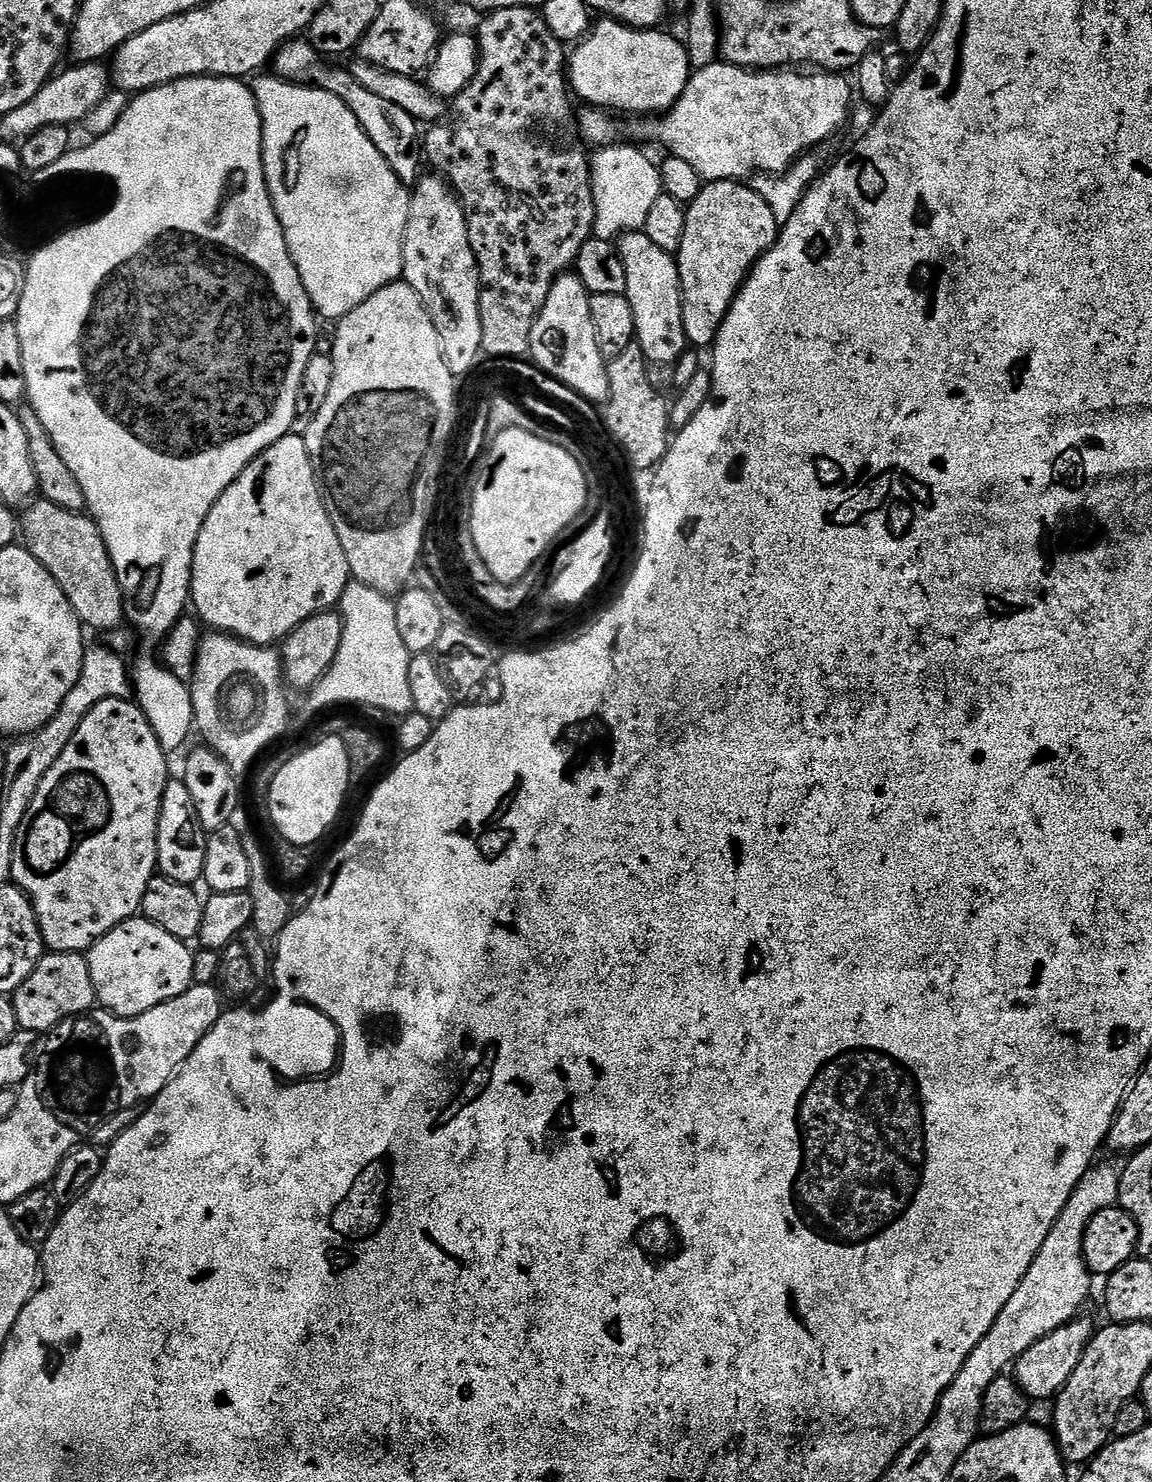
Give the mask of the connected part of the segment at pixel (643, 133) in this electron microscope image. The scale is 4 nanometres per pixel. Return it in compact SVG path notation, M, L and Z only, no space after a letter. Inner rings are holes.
M717 62L705 68L697 68L689 75L686 90L682 94L682 98L678 98L675 106L669 108L663 114L652 114L647 118L633 119L634 122L629 126L628 132L633 136L633 138L631 137L633 141L649 140L652 144L661 144L665 148L663 151L667 155L682 158L682 162L687 162L690 166L694 166L694 170L698 170L701 180L705 182L714 180L738 180L744 182L757 173L783 174L805 152L809 152L820 144L831 141L833 139L831 136L848 120L848 111L852 108L852 96L854 100L853 85L850 83L849 77L844 74L837 74L827 70L753 70Z

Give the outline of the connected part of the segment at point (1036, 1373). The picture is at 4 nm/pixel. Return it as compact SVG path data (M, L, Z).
M1081 1314L1066 1326L1046 1334L1046 1338L1034 1342L1034 1346L1030 1346L1026 1354L1016 1357L1014 1379L1016 1385L1027 1394L1029 1401L1055 1401L1057 1394L1066 1386L1066 1382L1070 1382L1070 1374L1074 1374L1078 1362L1082 1362L1082 1354L1086 1354L1086 1346L1097 1331L1097 1325L1092 1325L1088 1314Z

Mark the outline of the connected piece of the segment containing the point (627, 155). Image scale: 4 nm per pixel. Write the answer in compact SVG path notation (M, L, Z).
M617 142L609 148L595 149L590 156L596 211L592 220L592 232L598 240L612 240L626 232L641 231L654 201L662 194L657 161L652 161L646 153L631 148L636 147L631 143L624 143Z

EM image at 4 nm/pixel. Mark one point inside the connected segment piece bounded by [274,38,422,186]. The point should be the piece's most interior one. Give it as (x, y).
(397, 134)

